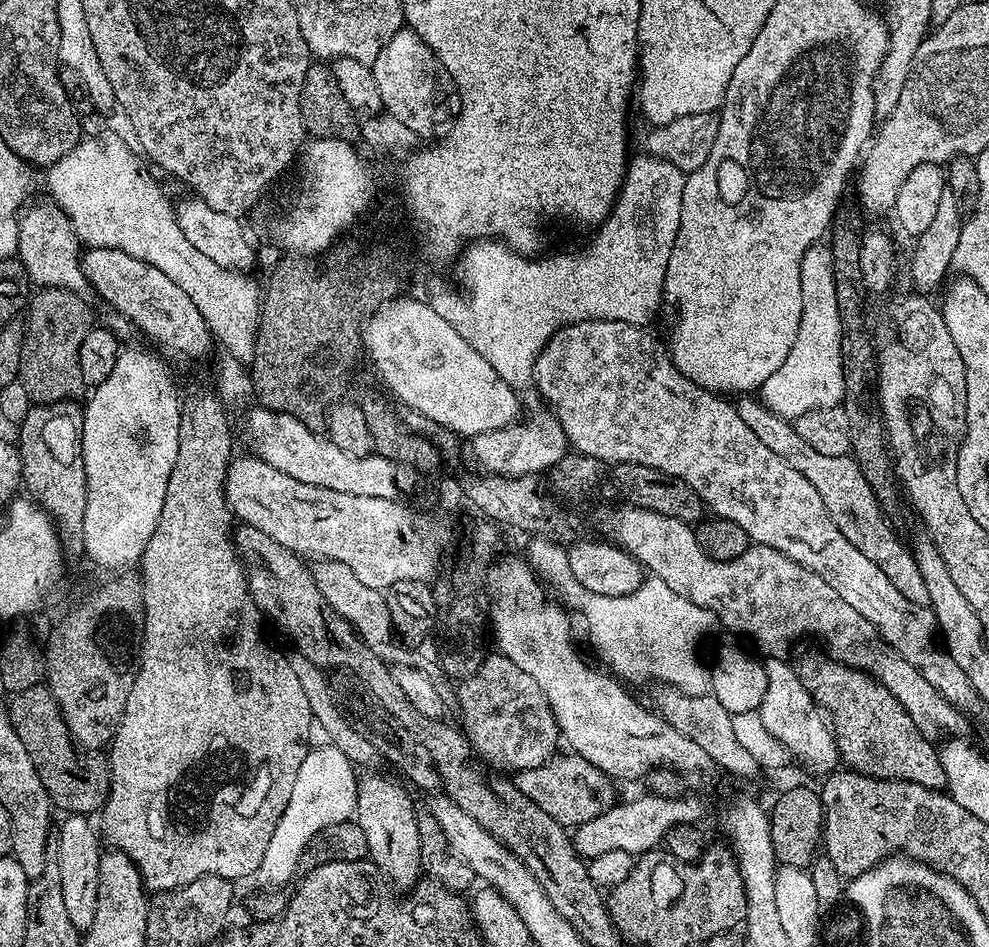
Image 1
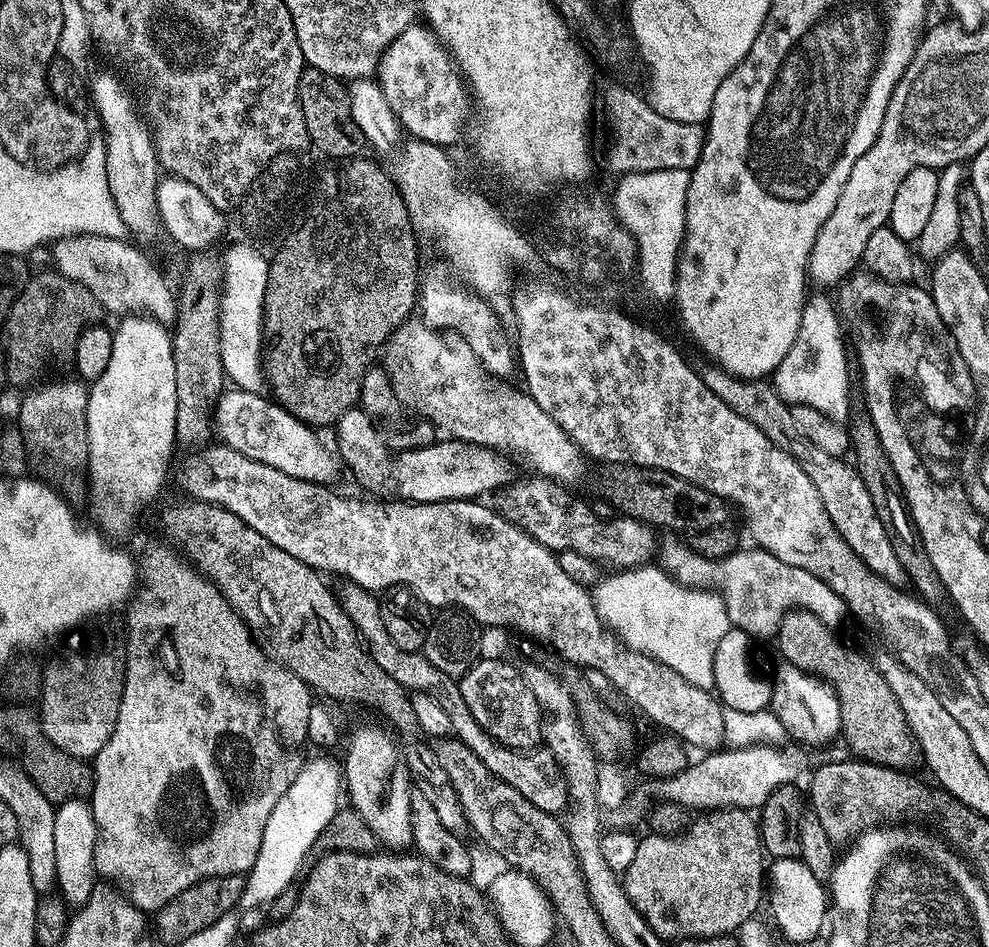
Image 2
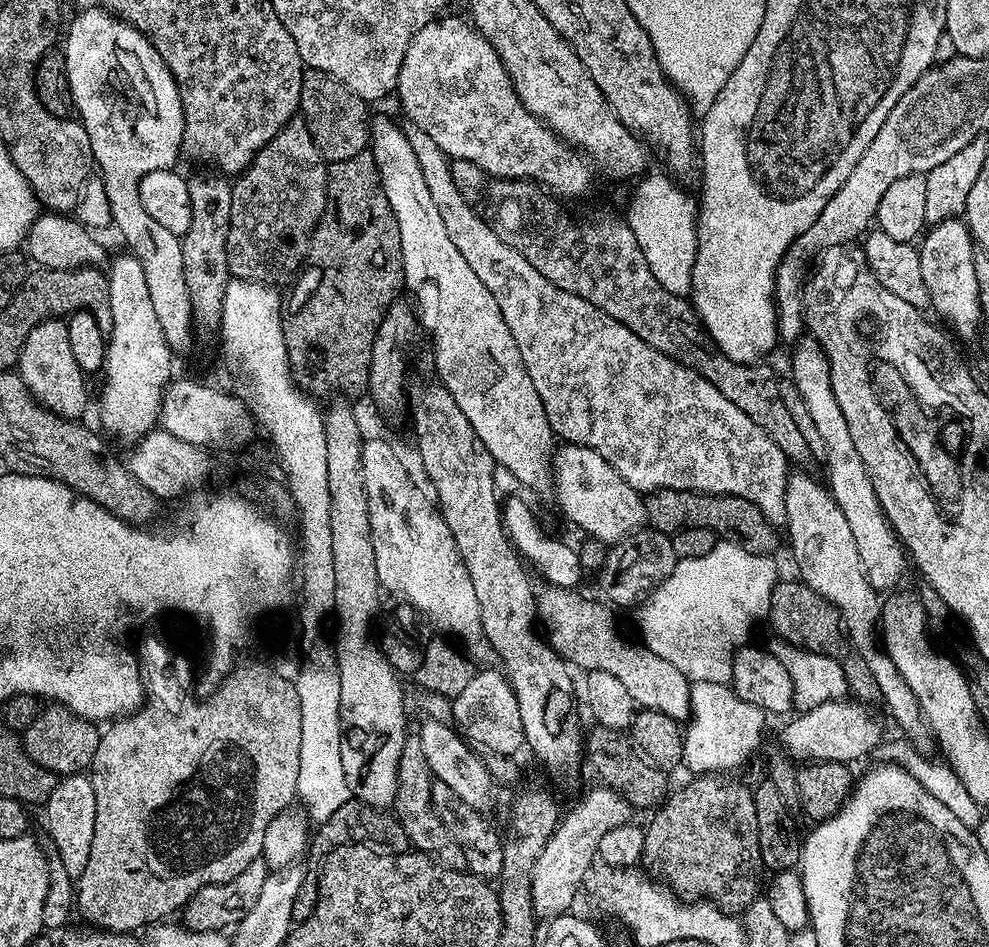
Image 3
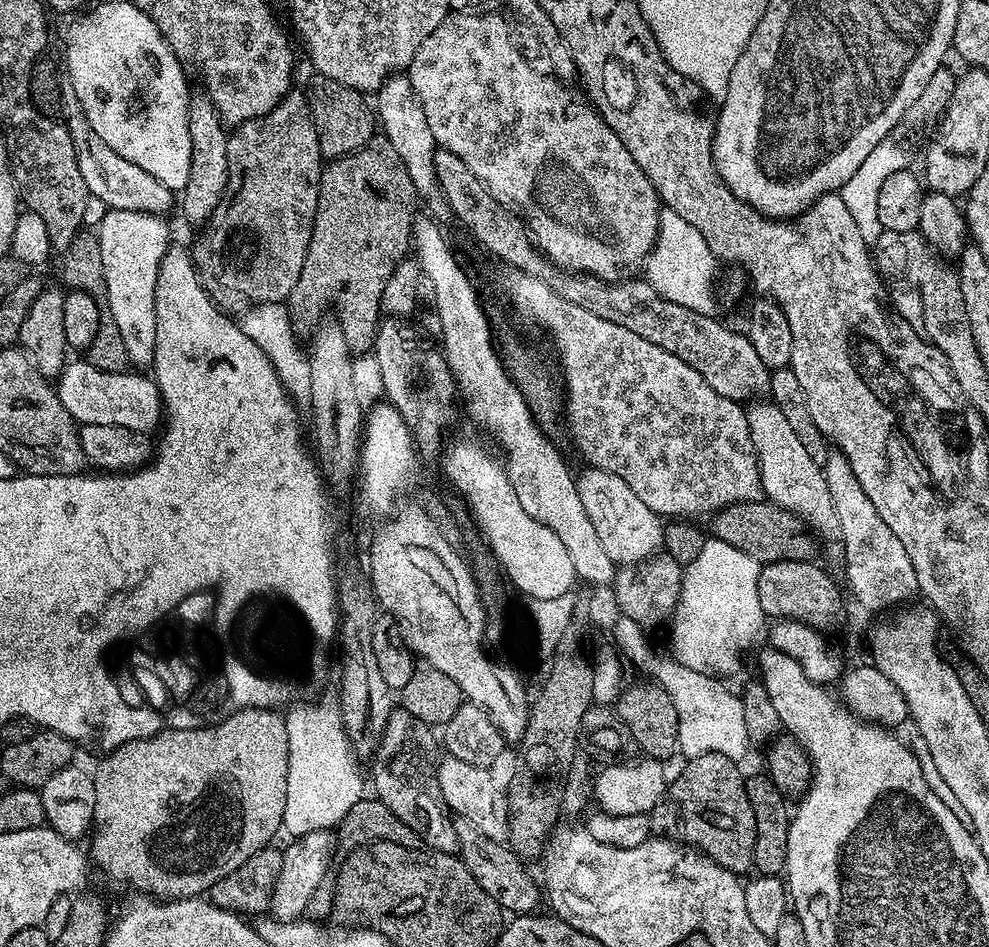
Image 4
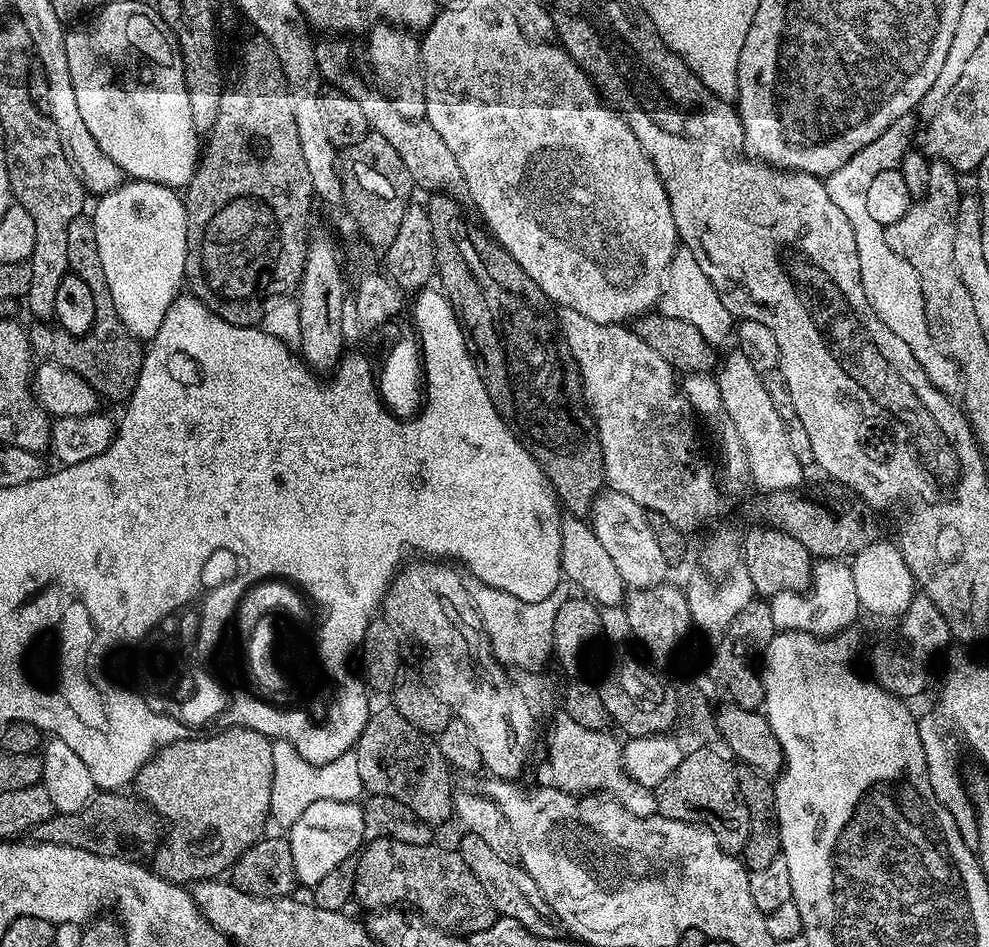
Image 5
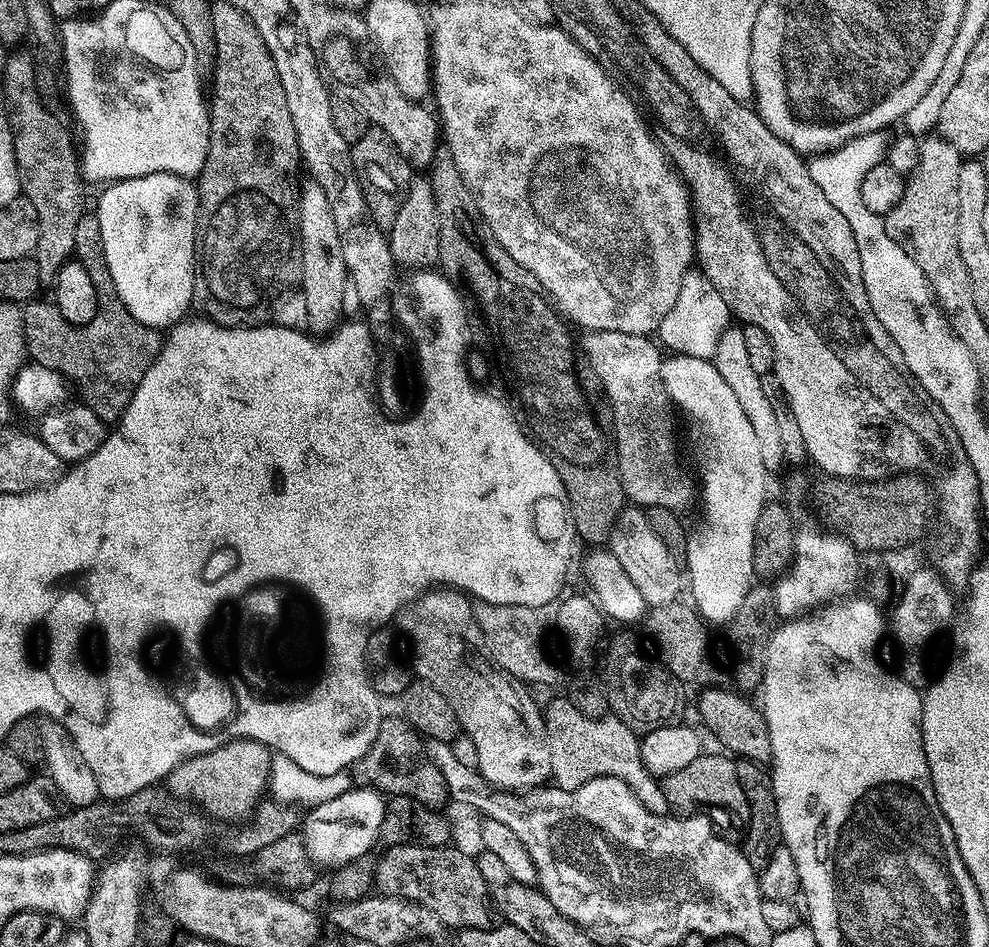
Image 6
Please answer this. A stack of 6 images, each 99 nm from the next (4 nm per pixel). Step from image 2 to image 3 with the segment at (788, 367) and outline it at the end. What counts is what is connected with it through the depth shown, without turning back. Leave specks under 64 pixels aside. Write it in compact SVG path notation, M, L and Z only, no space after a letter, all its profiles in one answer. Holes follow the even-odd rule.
M811 338L797 340L791 352L792 376L790 380L798 386L802 398L806 398L810 418L814 418L814 426L818 429L818 434L824 443L823 451L828 452L826 484L838 502L842 514L846 514L846 522L850 522L850 534L854 534L854 546L858 546L858 558L862 562L866 578L874 589L895 589L900 584L898 583L900 575L904 572L906 549L886 518L878 494L872 485L870 474L862 462L862 454L858 454L858 449L854 446L854 438L850 438L850 426L846 426L842 406L838 406L838 398L834 398L828 359L825 358L820 343Z

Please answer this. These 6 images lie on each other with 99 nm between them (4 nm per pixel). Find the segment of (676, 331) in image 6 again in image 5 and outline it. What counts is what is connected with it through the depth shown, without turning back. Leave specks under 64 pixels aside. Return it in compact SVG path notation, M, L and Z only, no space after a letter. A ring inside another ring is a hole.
M683 246L677 247L674 258L668 267L668 277L664 280L664 293L660 295L658 305L659 315L678 318L682 322L688 322L706 338L706 342L713 346L720 346L724 339L731 337L734 332L734 317L726 306L722 306L722 298L718 298L718 290L702 274L702 266L698 266L698 261L690 249Z

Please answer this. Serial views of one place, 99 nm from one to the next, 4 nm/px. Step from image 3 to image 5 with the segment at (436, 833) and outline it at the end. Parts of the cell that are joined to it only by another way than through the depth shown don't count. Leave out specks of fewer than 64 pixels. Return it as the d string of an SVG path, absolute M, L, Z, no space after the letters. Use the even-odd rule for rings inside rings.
M394 710L373 711L368 730L356 743L354 753L365 793L394 798L402 806L414 810L422 822L433 826L447 825L453 819L453 769L446 762L439 743L428 733L418 730L418 726L410 726L402 714Z

